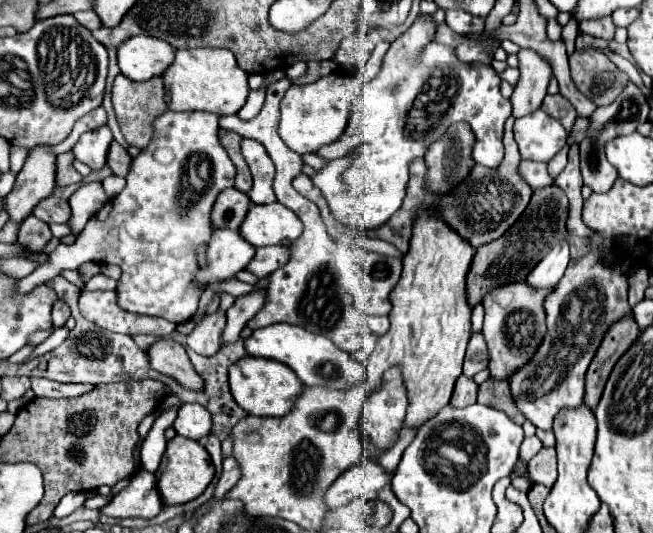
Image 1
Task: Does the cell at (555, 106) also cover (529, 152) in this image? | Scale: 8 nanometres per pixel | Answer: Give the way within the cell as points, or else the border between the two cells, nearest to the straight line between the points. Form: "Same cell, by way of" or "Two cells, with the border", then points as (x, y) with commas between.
Two cells, with the border (541, 107), (552, 118), (556, 118), (569, 135)

